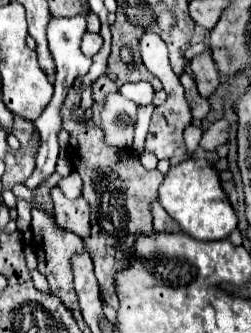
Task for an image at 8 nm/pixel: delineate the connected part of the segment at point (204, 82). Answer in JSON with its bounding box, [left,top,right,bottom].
[190,50,220,98]

